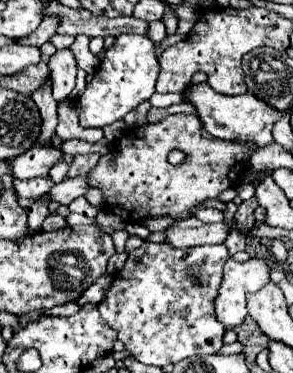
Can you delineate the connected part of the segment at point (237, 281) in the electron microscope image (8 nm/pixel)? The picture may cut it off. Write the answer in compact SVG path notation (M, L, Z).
M252 258L244 264L236 260L226 260L222 284L214 300L218 322L222 322L226 328L242 324L242 320L248 316L246 294L260 290L268 282L270 266L264 258Z

